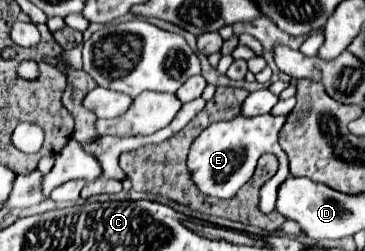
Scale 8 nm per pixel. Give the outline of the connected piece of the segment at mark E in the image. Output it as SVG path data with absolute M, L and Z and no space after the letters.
M269 113L257 115L257 117L237 115L229 121L213 123L205 131L201 131L201 135L191 145L189 159L187 159L187 169L189 169L191 179L197 185L197 189L203 195L231 199L239 191L239 187L251 179L257 159L263 153L273 153L279 159L279 171L259 191L259 211L271 213L275 207L275 199L277 199L277 187L281 181L285 181L289 177L287 155L277 141L277 135L279 135L279 129L283 127L283 123L285 123L285 117L273 117Z

